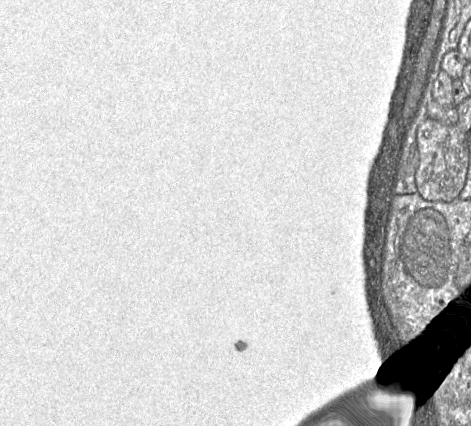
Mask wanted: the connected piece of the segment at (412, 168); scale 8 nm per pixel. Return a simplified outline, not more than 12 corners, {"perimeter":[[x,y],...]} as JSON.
{"perimeter":[[423,99],[408,132],[398,172],[397,195],[418,192],[417,130],[428,119]]}

